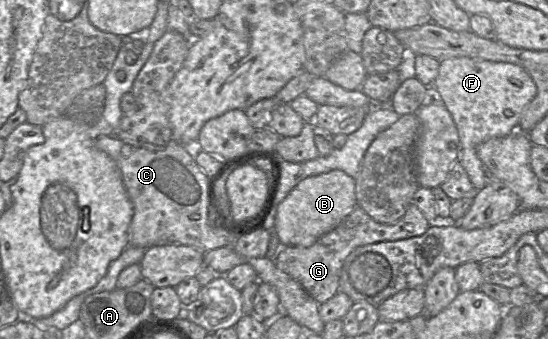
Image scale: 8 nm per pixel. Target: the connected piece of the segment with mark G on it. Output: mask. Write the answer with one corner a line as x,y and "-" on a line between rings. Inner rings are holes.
409,204
403,217
394,224
384,224
375,221
361,207
356,206
351,214
349,214
336,228
320,237
310,247
300,246
282,246
275,254
274,261
276,266
283,272
290,275
298,281
300,285
319,303
324,303
333,297
339,291
339,278
345,259
349,254
359,246
372,244
382,241
396,241
407,239
415,236
421,236
430,227
430,223
423,213
414,204

